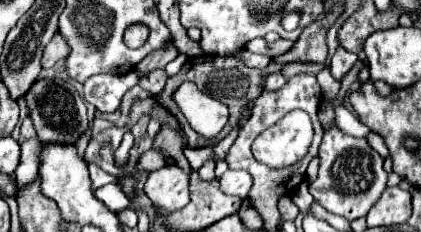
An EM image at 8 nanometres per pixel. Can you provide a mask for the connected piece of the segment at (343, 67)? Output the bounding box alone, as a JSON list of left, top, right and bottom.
[332,48,358,82]

